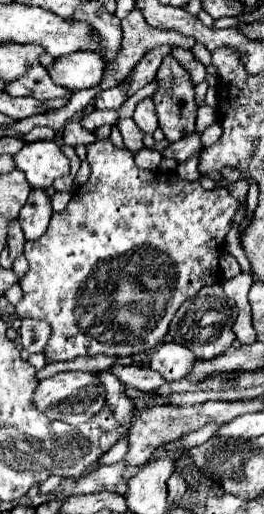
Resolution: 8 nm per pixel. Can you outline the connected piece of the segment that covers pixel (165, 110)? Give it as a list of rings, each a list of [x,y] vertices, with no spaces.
[[[169,55],[157,71],[159,91],[153,95],[157,103],[159,127],[169,141],[177,141],[195,133],[197,107],[193,99],[193,83],[189,73]]]

